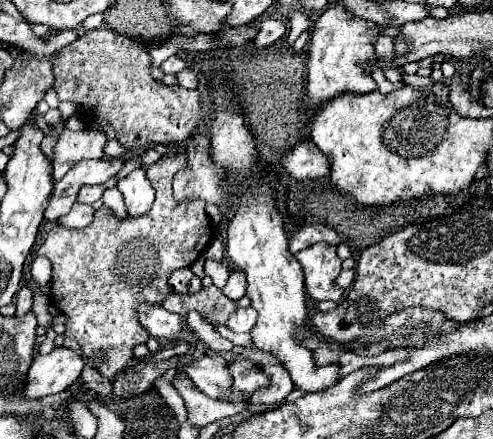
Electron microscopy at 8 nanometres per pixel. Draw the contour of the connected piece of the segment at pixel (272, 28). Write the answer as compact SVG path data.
M267 18L261 22L261 30L259 34L255 36L253 44L257 48L263 48L263 46L271 46L273 42L277 42L281 36L285 34L285 24L281 20L275 20L275 18Z

